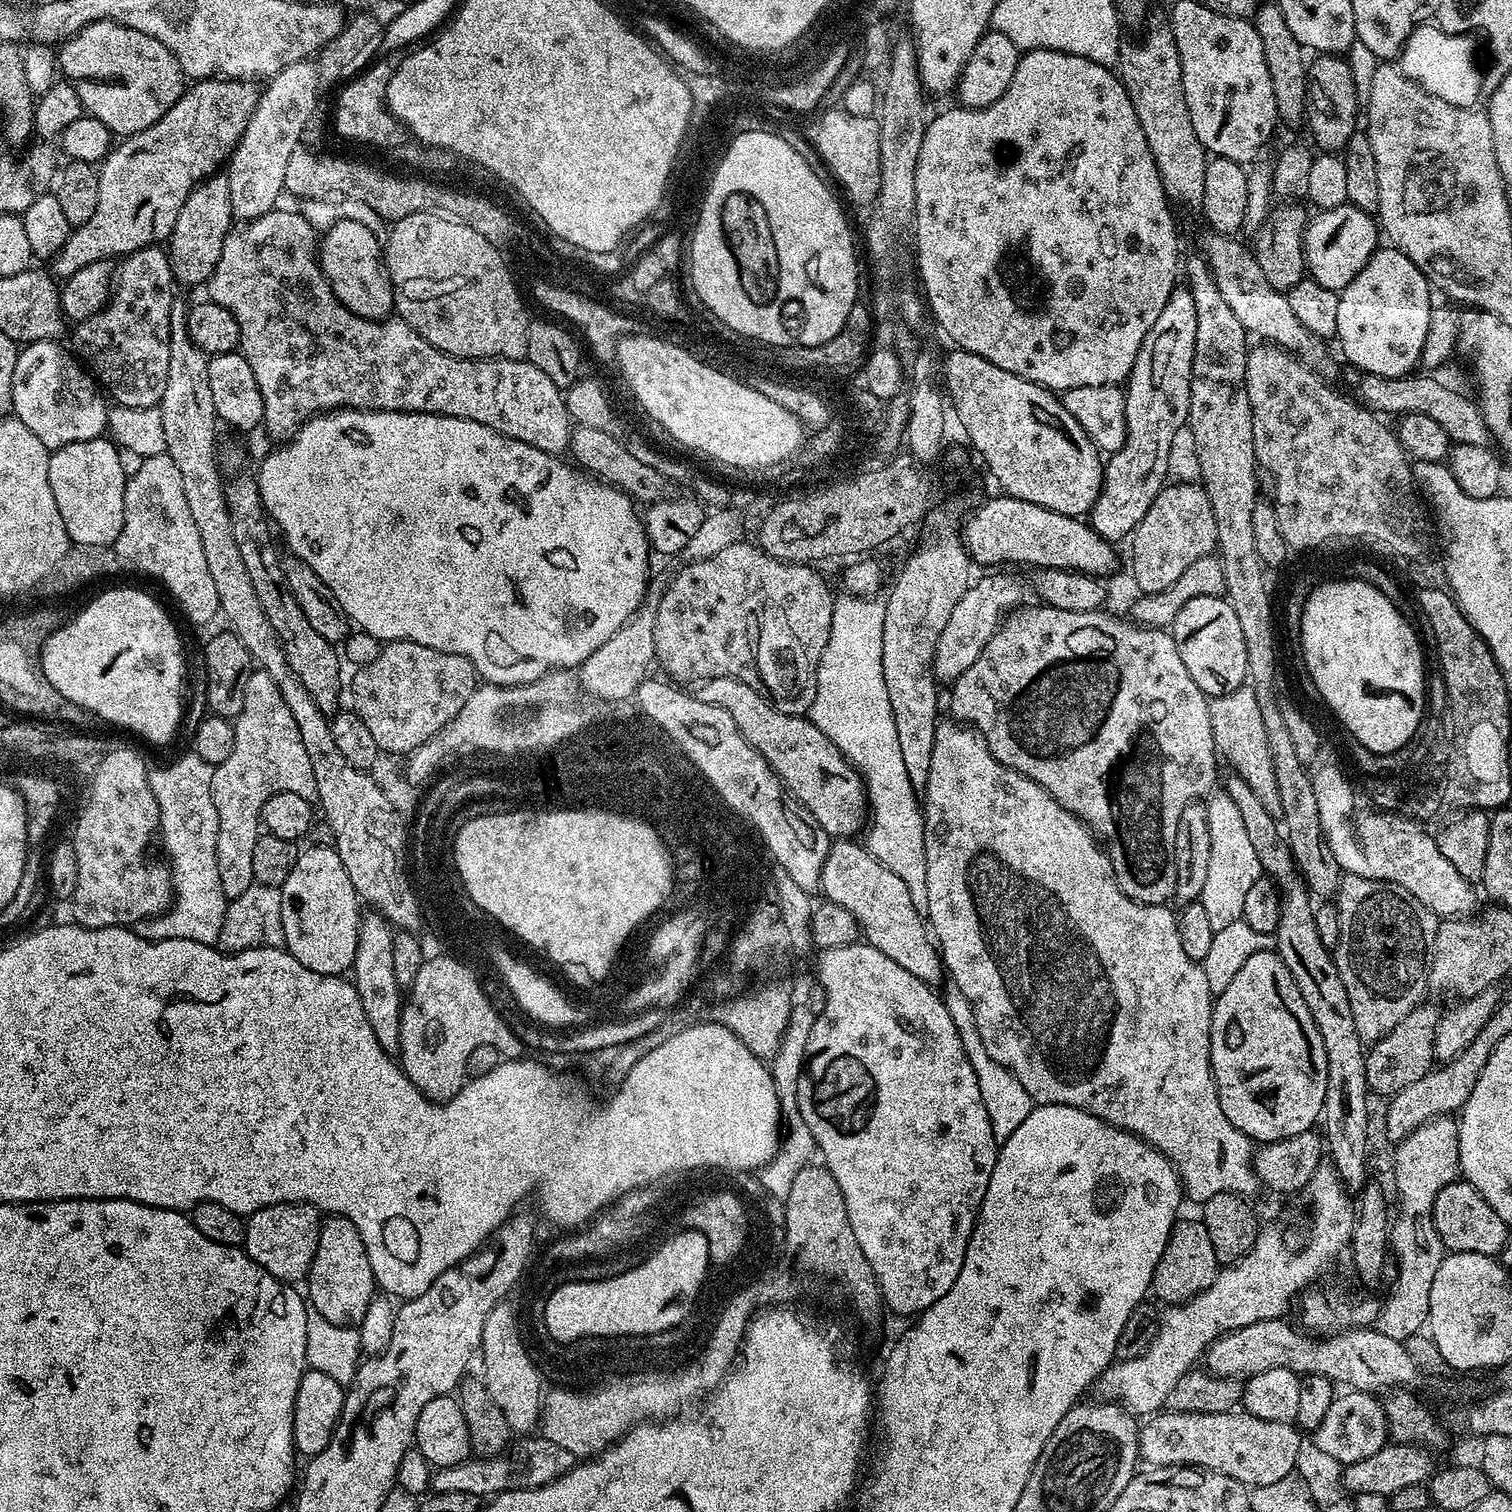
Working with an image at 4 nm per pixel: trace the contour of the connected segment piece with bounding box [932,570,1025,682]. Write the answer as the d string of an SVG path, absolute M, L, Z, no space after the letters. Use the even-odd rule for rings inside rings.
M996 570L993 576L984 576L980 581L969 583L967 590L958 598L958 606L950 613L946 621L946 630L938 634L938 646L932 658L932 675L937 681L955 682L967 668L974 664L974 658L988 639L1000 626L1002 614L1007 614L1023 605L1024 588L1012 576L1003 576L1003 571Z

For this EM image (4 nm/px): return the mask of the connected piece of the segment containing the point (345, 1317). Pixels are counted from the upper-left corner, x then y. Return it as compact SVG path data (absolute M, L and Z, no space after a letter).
M329 1215L320 1225L318 1234L318 1250L314 1254L314 1262L310 1266L306 1277L306 1300L311 1311L322 1314L326 1322L332 1322L334 1326L356 1328L363 1322L363 1315L370 1306L373 1297L377 1295L378 1285L374 1274L370 1270L370 1258L366 1258L366 1246L362 1246L362 1238L354 1226L345 1216Z

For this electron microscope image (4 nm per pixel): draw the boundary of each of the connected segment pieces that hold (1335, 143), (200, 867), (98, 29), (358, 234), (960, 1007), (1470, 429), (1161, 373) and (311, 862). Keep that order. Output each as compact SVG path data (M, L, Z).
M1320 54L1308 68L1308 99L1306 101L1306 128L1312 131L1311 143L1321 153L1339 153L1348 145L1348 139L1358 130L1356 124L1356 91L1347 59L1340 54Z
M187 754L181 760L168 764L165 768L153 767L148 773L148 781L152 787L154 798L160 811L158 840L164 843L164 852L172 859L170 863L170 879L174 899L170 907L160 915L143 921L139 925L140 935L148 940L193 940L203 944L219 945L222 934L222 922L228 909L229 897L224 895L222 882L218 878L218 810L214 810L214 798L210 790L213 765L202 762L194 754Z
M110 20L96 21L64 40L58 48L58 68L62 74L64 71L65 81L75 83L85 113L102 122L120 138L133 136L157 124L186 91L186 77L170 49L156 37Z
M350 220L330 223L319 241L318 259L332 292L356 316L383 320L393 311L394 289L382 255L382 244L366 226Z
M948 982L943 985L942 999L946 1010L950 1010L950 1018L954 1018L958 1038L962 1038L962 1050L966 1050L966 1058L970 1058L970 1066L974 1066L974 1078L978 1078L982 1106L986 1106L986 1114L990 1118L992 1132L997 1138L1014 1134L1014 1130L1018 1130L1018 1126L1032 1112L1034 1102L1030 1098L1030 1094L1026 1094L1022 1082L1018 1082L1018 1078L1014 1078L1010 1069L994 1062L994 1058L990 1058L990 1054L986 1054L986 1046L982 1046L982 1034L978 1034L972 1007L970 1002L966 1002L966 994L962 994L962 990L958 990L956 984Z
M1409 374L1401 376L1399 380L1387 380L1384 376L1361 375L1358 382L1358 392L1368 392L1367 398L1363 399L1365 405L1371 406L1377 413L1414 412L1416 414L1426 414L1426 418L1434 418L1442 430L1446 430L1449 441L1458 444L1469 444L1470 446L1485 446L1489 443L1490 435L1488 428L1484 424L1479 407L1472 404L1460 392L1455 392L1448 384L1443 384L1440 380L1435 380L1435 375L1420 374L1416 376Z
M1187 286L1173 287L1168 296L1166 306L1158 314L1150 326L1138 356L1134 358L1132 373L1128 375L1126 387L1122 392L1124 419L1122 421L1122 443L1116 451L1107 457L1104 464L1104 481L1100 487L1098 498L1092 506L1090 523L1092 529L1106 541L1117 542L1131 537L1132 531L1142 522L1146 510L1154 502L1160 489L1165 487L1164 475L1168 472L1168 455L1176 444L1179 434L1188 422L1190 410L1190 378L1194 362L1194 346L1196 345L1196 315L1194 314L1194 298Z
M335 847L304 848L279 890L282 894L282 930L286 951L298 958L302 966L318 974L339 976L347 973L355 962L362 901Z

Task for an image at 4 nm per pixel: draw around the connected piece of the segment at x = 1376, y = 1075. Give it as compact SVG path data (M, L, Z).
M1429 1002L1412 1009L1398 1026L1394 1026L1381 1040L1367 1049L1364 1066L1368 1087L1373 1093L1382 1092L1386 1098L1395 1096L1398 1090L1418 1082L1434 1067L1434 1030L1441 1013Z

